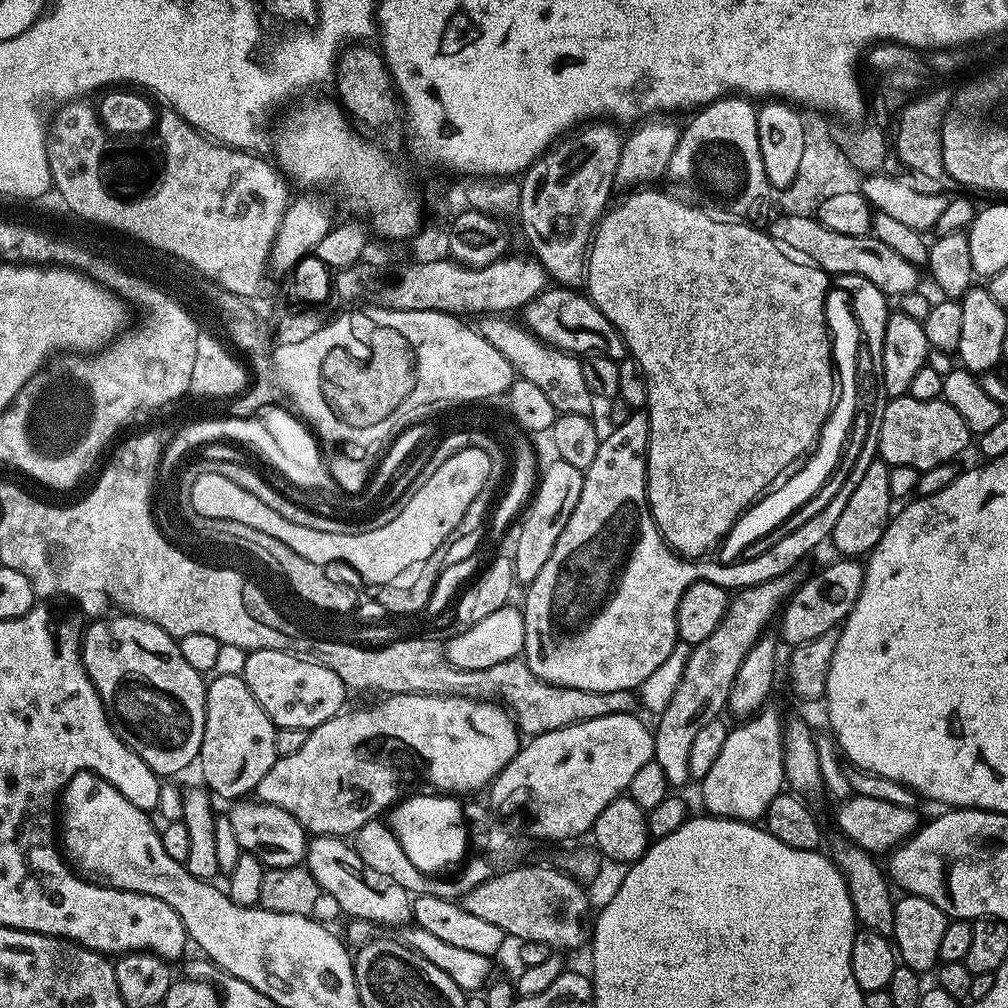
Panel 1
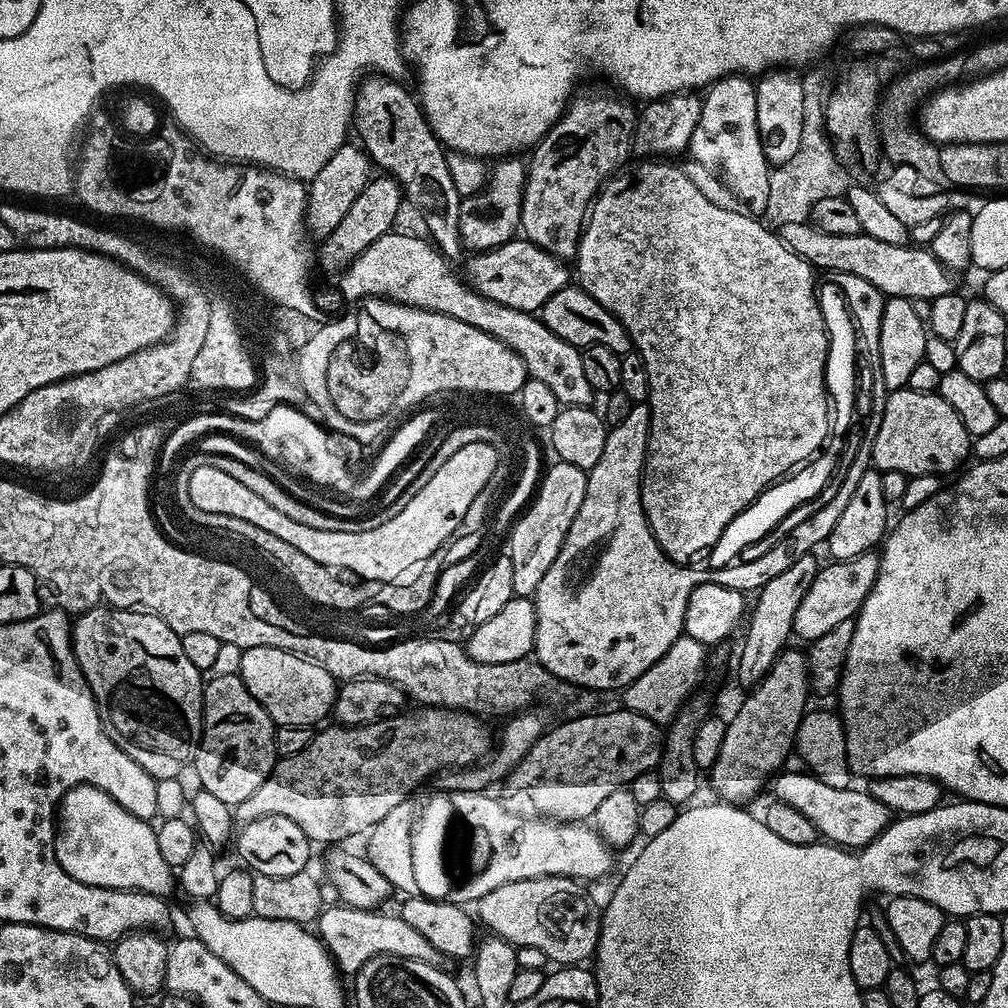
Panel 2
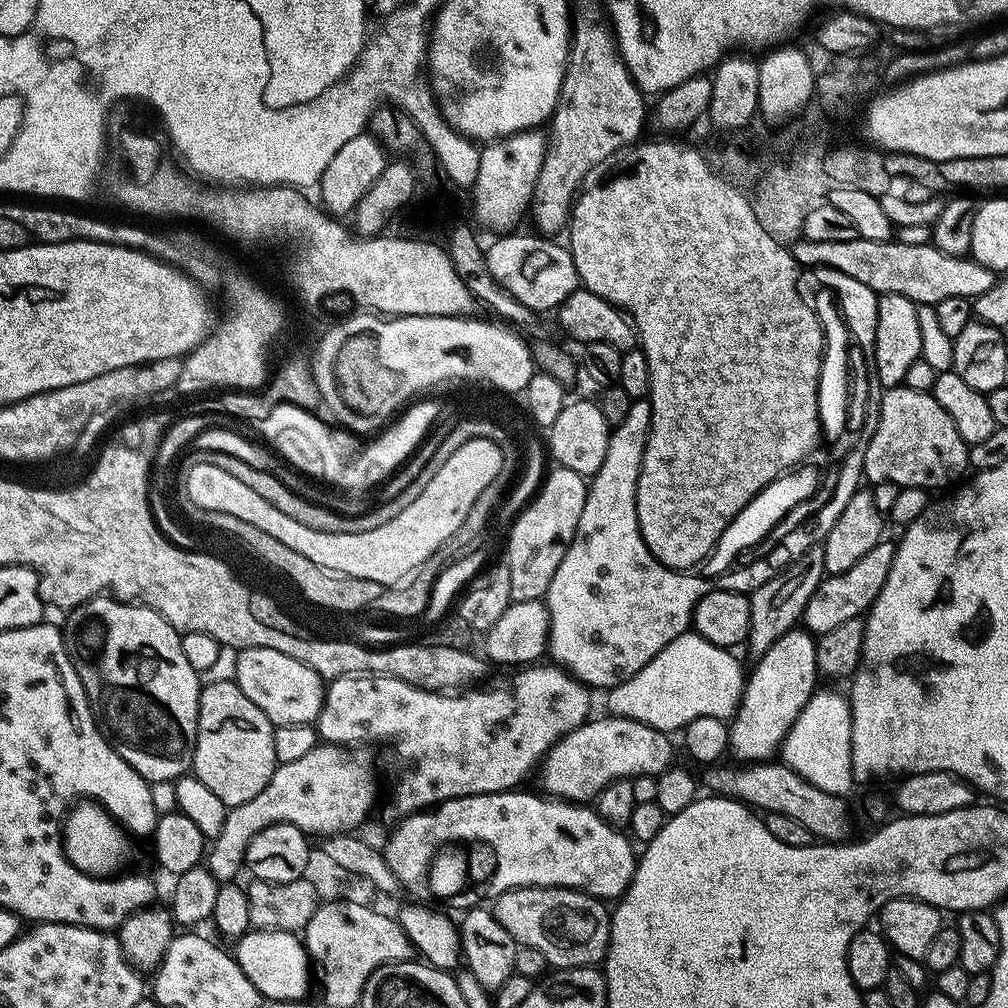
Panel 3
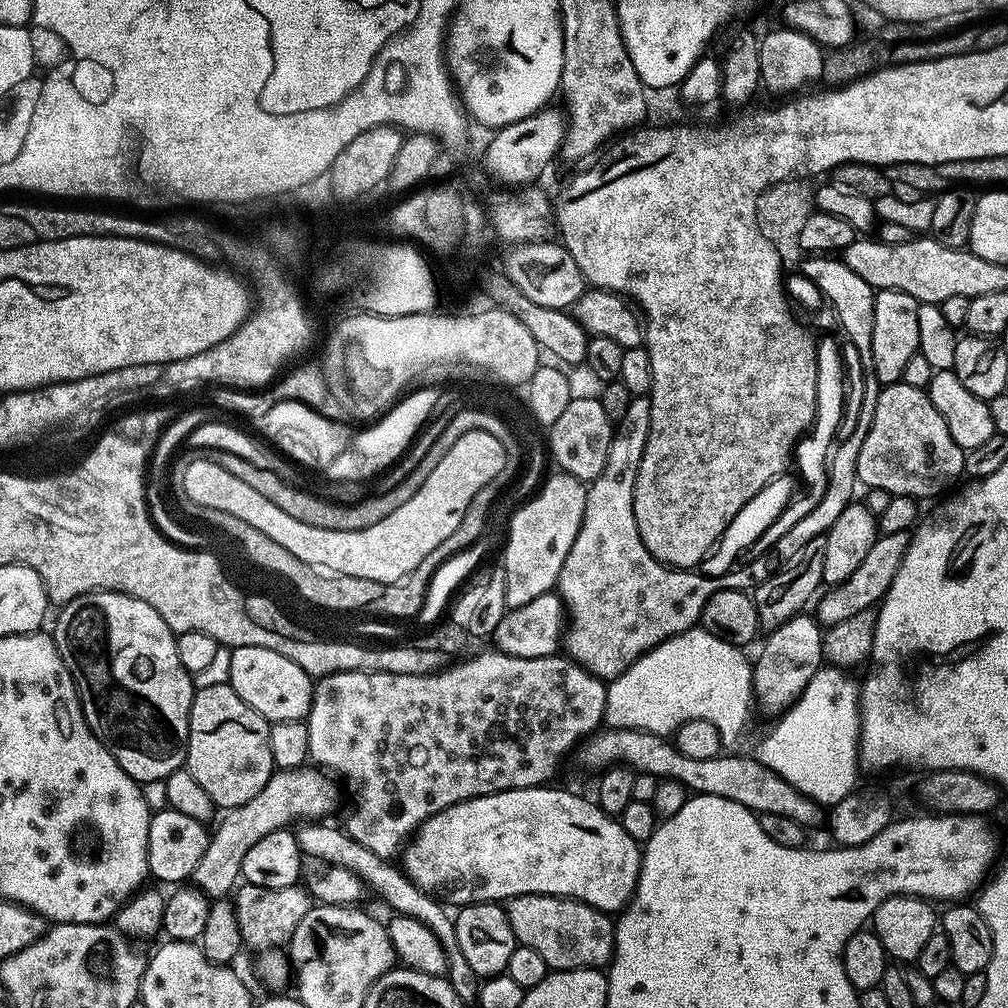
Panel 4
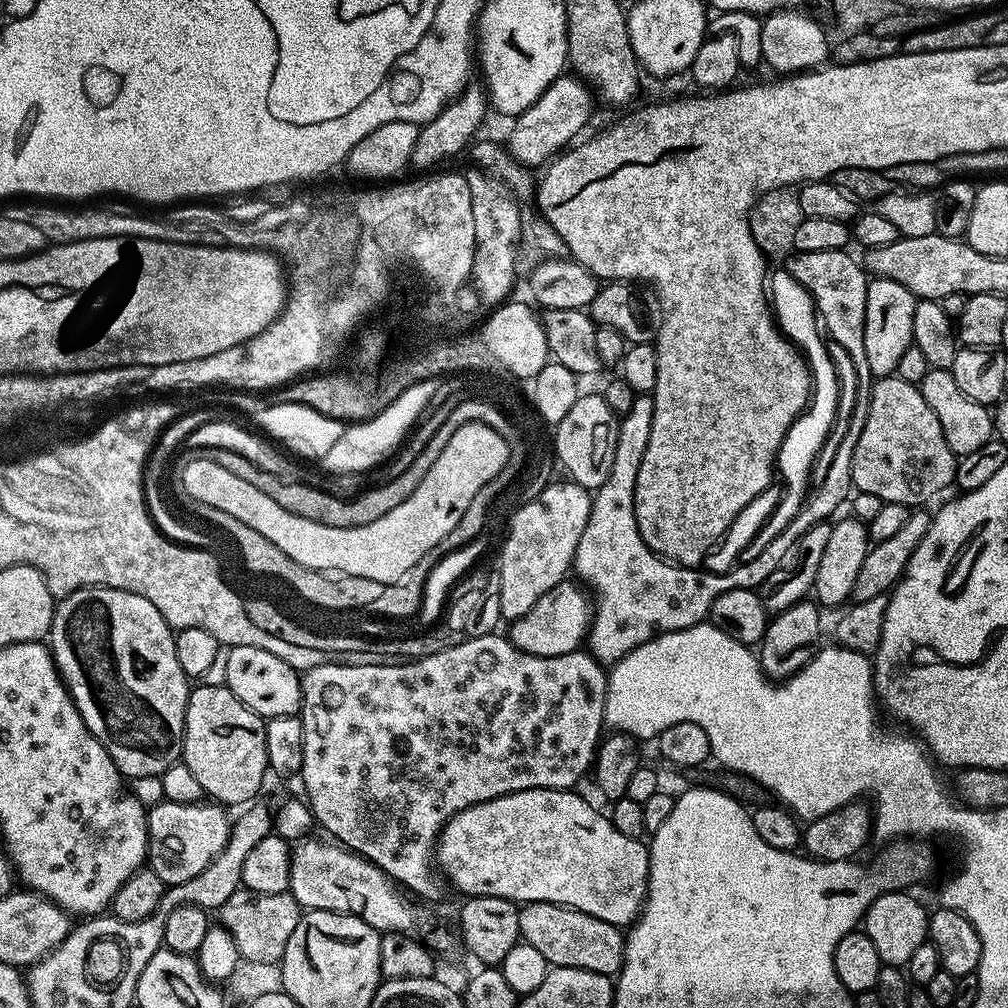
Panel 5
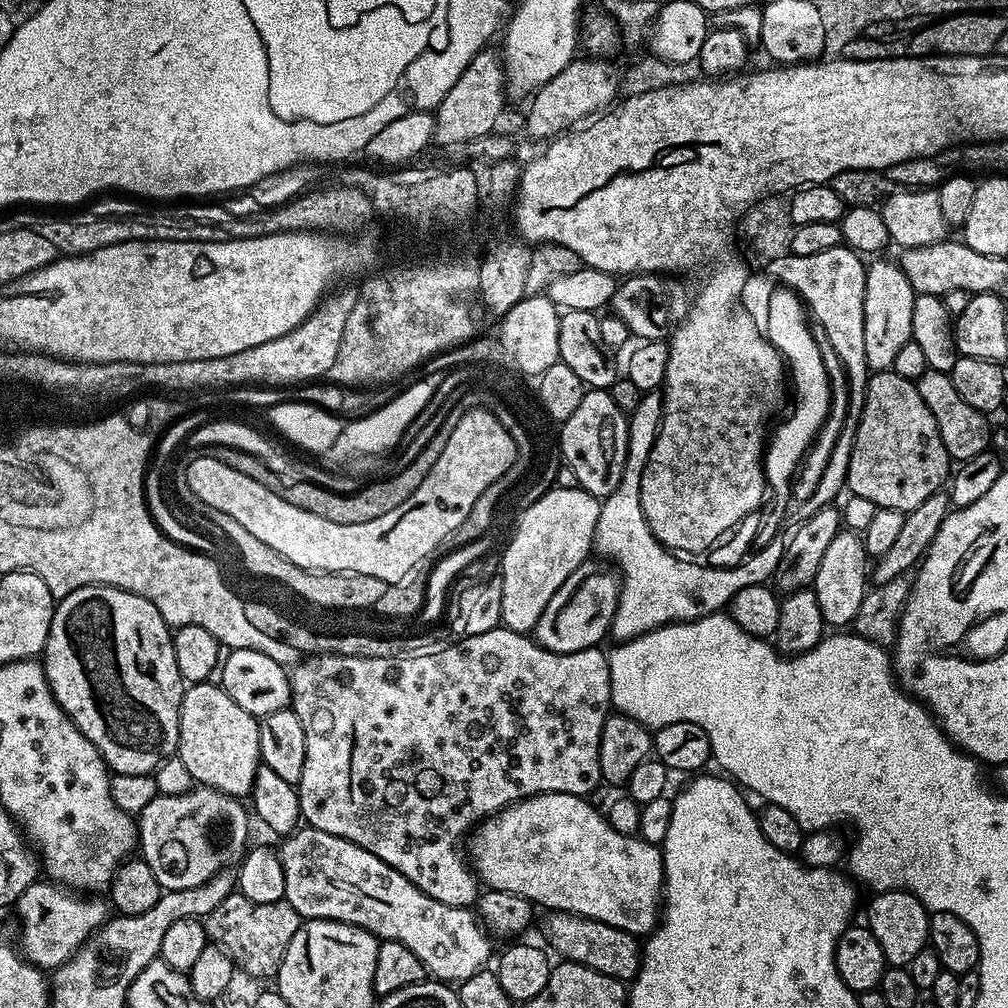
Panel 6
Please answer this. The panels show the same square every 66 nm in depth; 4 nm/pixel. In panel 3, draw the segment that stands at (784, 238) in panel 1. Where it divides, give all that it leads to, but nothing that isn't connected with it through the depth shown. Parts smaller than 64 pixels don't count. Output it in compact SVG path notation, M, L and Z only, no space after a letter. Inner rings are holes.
M800 238L791 245L792 257L797 265L816 264L817 269L829 268L870 286L877 294L902 294L917 306L935 306L942 298L966 298L972 300L978 294L986 294L998 279L997 273L968 256L942 254L931 242L924 245L904 245L895 239L874 242L855 239L850 242L810 242Z

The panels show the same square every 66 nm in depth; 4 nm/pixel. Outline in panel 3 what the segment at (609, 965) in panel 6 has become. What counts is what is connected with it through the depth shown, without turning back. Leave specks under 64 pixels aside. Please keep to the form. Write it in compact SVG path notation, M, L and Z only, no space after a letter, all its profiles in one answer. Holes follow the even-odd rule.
M511 888L495 897L493 904L496 905L491 905L490 910L496 915L497 922L515 938L517 945L533 948L553 964L553 969L591 968L599 965L608 953L611 913L605 901L588 892L578 888Z

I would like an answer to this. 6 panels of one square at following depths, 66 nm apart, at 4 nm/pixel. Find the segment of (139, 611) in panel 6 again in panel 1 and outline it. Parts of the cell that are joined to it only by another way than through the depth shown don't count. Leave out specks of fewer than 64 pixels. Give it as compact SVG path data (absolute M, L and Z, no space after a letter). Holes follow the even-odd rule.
M115 614L109 620L96 618L85 627L82 637L84 669L104 703L104 713L112 728L161 778L176 778L183 768L197 763L202 746L202 734L206 722L204 694L206 680L201 672L189 666L182 658L177 637L166 634L162 626L144 620L141 616Z

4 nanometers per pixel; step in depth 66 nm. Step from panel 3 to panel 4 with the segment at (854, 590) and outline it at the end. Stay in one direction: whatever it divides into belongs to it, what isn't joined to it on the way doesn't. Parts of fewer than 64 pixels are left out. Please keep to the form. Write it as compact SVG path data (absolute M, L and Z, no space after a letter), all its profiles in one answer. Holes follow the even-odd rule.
M908 532L877 535L874 546L870 546L866 558L862 558L858 570L854 570L854 574L850 574L850 578L846 578L846 582L831 585L827 589L828 593L825 591L815 601L814 609L816 608L817 616L815 619L821 625L827 626L842 622L845 618L852 617L853 614L859 614L861 610L875 609L890 590L890 582L894 580L894 574L898 570L898 566L902 564L902 558L908 549L909 539Z

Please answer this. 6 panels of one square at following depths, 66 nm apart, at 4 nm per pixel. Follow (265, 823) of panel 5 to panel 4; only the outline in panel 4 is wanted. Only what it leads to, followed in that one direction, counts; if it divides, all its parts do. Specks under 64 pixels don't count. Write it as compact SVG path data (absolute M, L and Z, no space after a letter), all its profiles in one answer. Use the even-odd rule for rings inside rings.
M316 766L273 771L270 782L266 782L266 786L262 786L262 790L258 790L250 802L242 802L242 806L227 809L219 817L220 825L216 832L214 828L211 833L206 854L202 854L202 862L198 862L196 867L195 887L209 898L227 897L241 879L243 858L262 838L297 822L320 822L328 818L326 816L335 810L340 800L340 792L336 789L337 781L327 778L332 779Z

